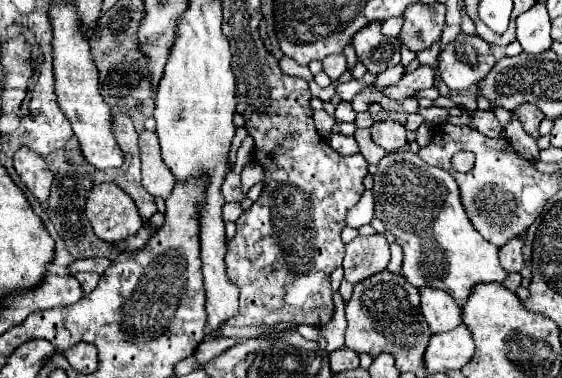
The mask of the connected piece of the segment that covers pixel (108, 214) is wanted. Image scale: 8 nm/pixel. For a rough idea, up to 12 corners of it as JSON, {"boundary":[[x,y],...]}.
{"boundary":[[93,184],[85,214],[95,236],[121,242],[143,226],[135,202]]}

